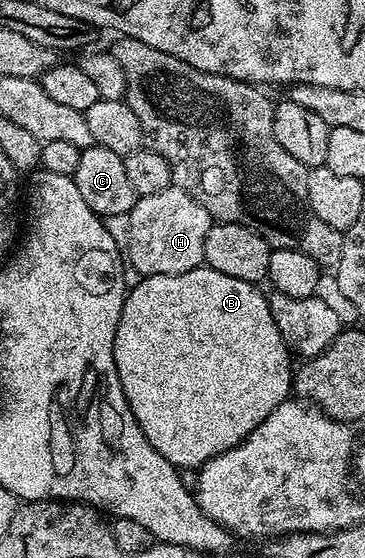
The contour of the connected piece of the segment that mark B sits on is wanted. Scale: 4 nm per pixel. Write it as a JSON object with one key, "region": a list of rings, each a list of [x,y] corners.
{"region":[[[205,265],[192,269],[188,273],[175,275],[147,275],[137,280],[139,283],[129,288],[122,306],[122,316],[114,334],[114,360],[120,377],[120,385],[124,389],[124,397],[148,441],[168,462],[179,469],[194,467],[200,469],[209,459],[231,451],[253,433],[276,405],[283,403],[292,395],[292,352],[286,346],[286,338],[280,333],[276,321],[272,317],[269,298],[258,292],[259,288],[248,281],[240,281],[236,277],[224,277],[224,273],[216,273],[216,269]]]}

